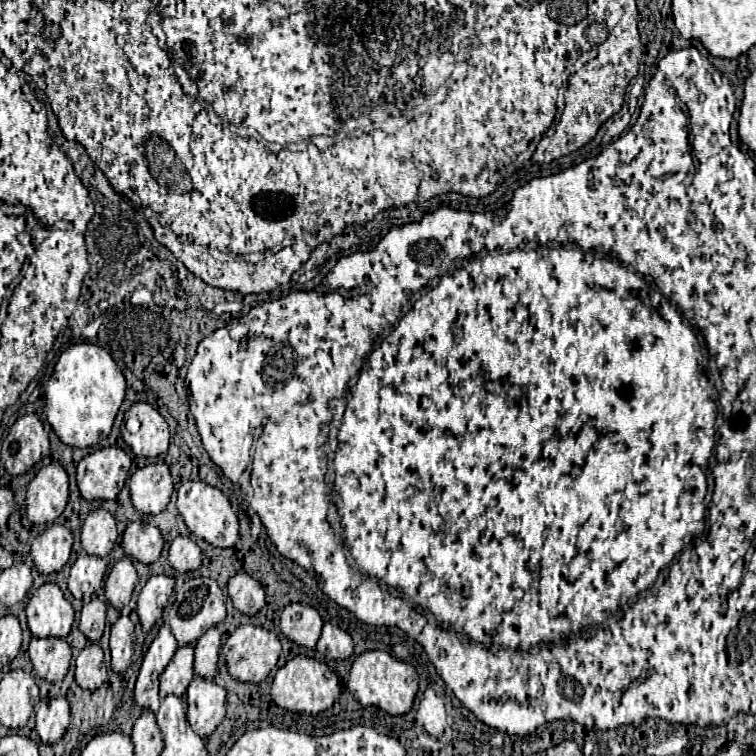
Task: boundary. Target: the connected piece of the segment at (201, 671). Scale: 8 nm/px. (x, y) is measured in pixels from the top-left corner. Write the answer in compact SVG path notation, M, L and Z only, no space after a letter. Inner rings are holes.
M212 626L194 648L194 674L198 678L214 680L218 674L218 652L220 652L220 632Z

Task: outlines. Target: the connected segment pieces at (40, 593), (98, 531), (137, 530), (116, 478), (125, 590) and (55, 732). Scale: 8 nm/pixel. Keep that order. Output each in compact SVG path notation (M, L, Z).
M48 582L32 594L26 606L26 620L36 638L66 638L74 622L74 608L62 590Z
M92 510L82 524L82 548L90 556L108 558L118 538L116 520L108 510Z
M132 522L124 532L122 546L126 554L130 554L134 560L142 564L152 564L160 558L164 536L156 526L150 526L146 522Z
M102 448L80 460L76 468L76 482L84 500L114 500L122 490L128 470L132 466L130 456L120 448Z
M122 558L120 562L114 564L114 568L110 570L110 574L106 578L106 584L104 584L106 600L116 610L122 610L130 602L136 582L138 582L138 576L136 576L136 570L134 570L130 558Z
M66 698L42 702L36 710L36 732L42 744L58 744L70 726L70 706Z

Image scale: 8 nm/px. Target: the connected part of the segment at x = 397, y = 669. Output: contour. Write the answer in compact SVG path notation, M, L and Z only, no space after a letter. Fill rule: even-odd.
M370 650L370 652L360 654L354 660L350 676L348 676L348 690L354 696L354 700L360 702L362 706L376 706L392 716L402 716L414 704L414 698L418 692L418 682L420 682L418 674L410 664L400 662L398 658L390 656L388 652Z

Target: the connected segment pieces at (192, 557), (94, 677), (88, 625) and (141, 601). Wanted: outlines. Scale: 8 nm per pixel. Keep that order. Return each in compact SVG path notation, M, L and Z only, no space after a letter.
M178 536L168 554L168 562L176 572L192 572L202 564L202 552L190 536Z
M98 644L86 646L76 658L76 684L84 690L96 690L106 680L104 654Z
M94 598L82 608L80 630L84 632L84 636L90 642L98 642L102 638L104 624L106 624L106 604L102 600Z
M152 576L146 582L136 604L144 632L148 632L160 620L164 604L168 602L172 590L174 590L174 578L170 576Z

